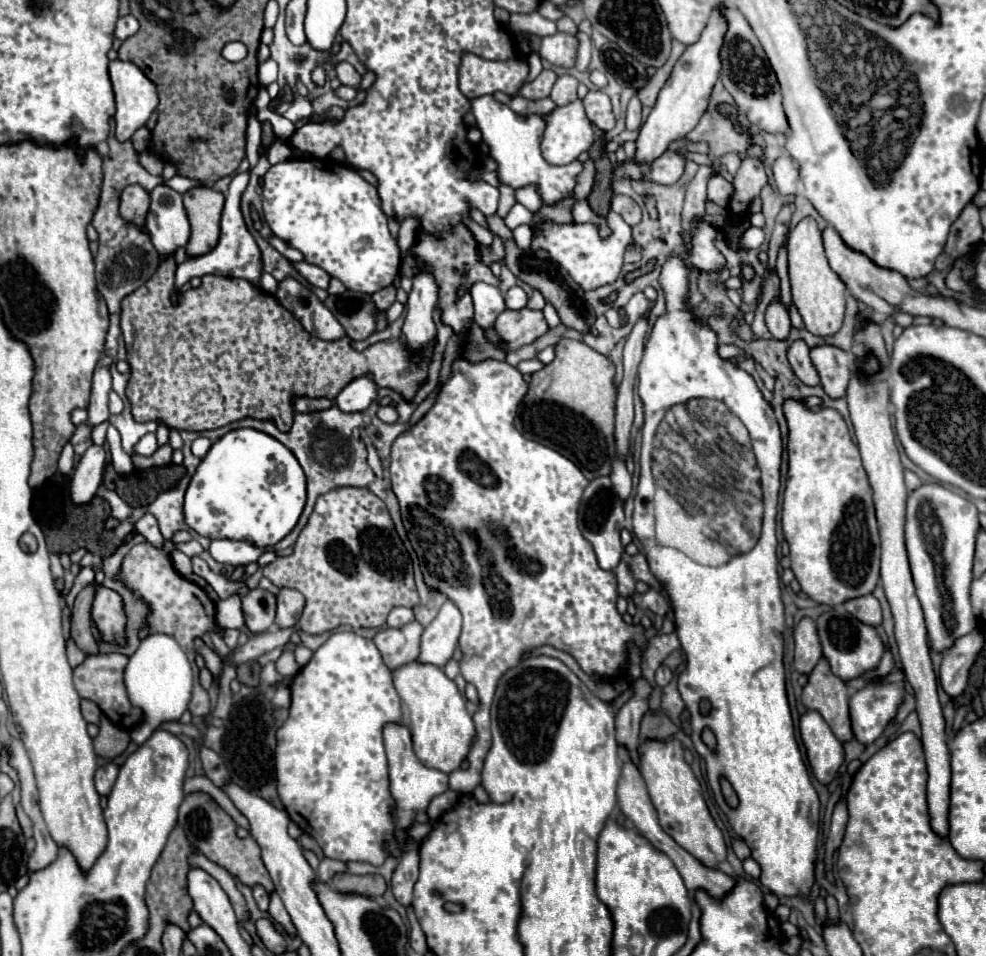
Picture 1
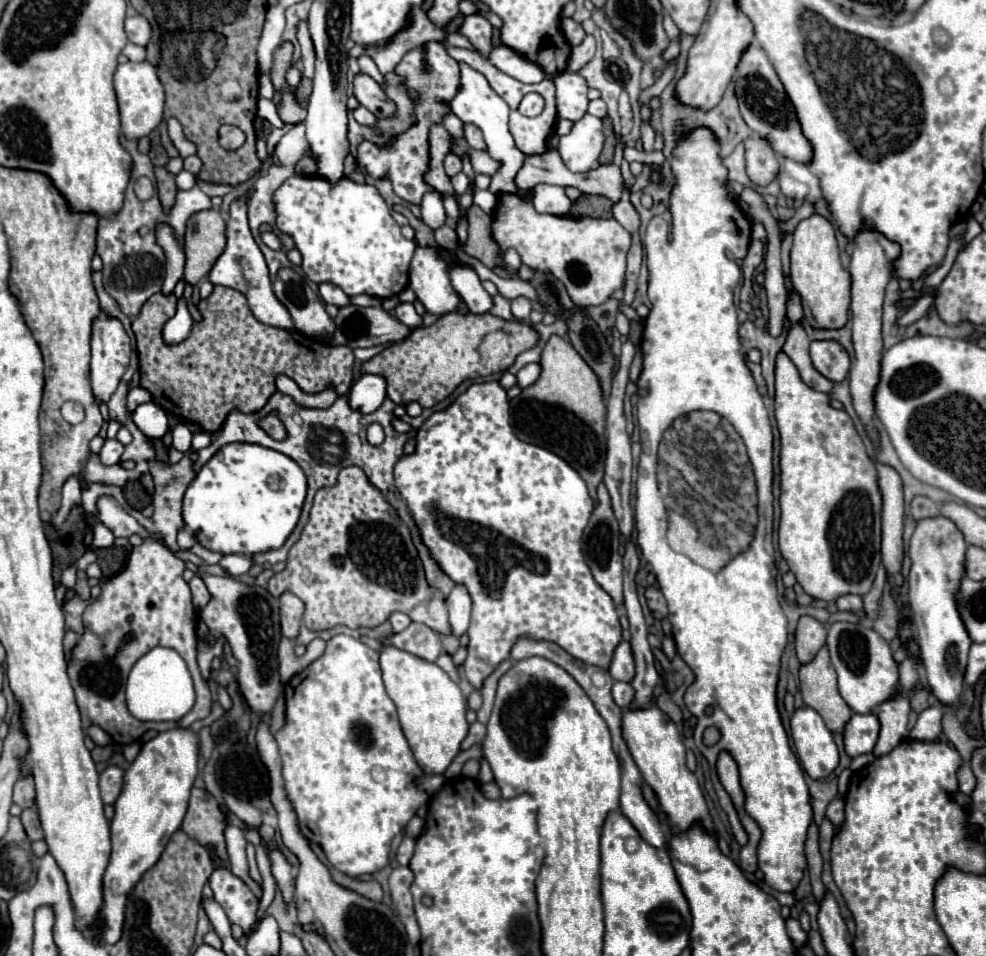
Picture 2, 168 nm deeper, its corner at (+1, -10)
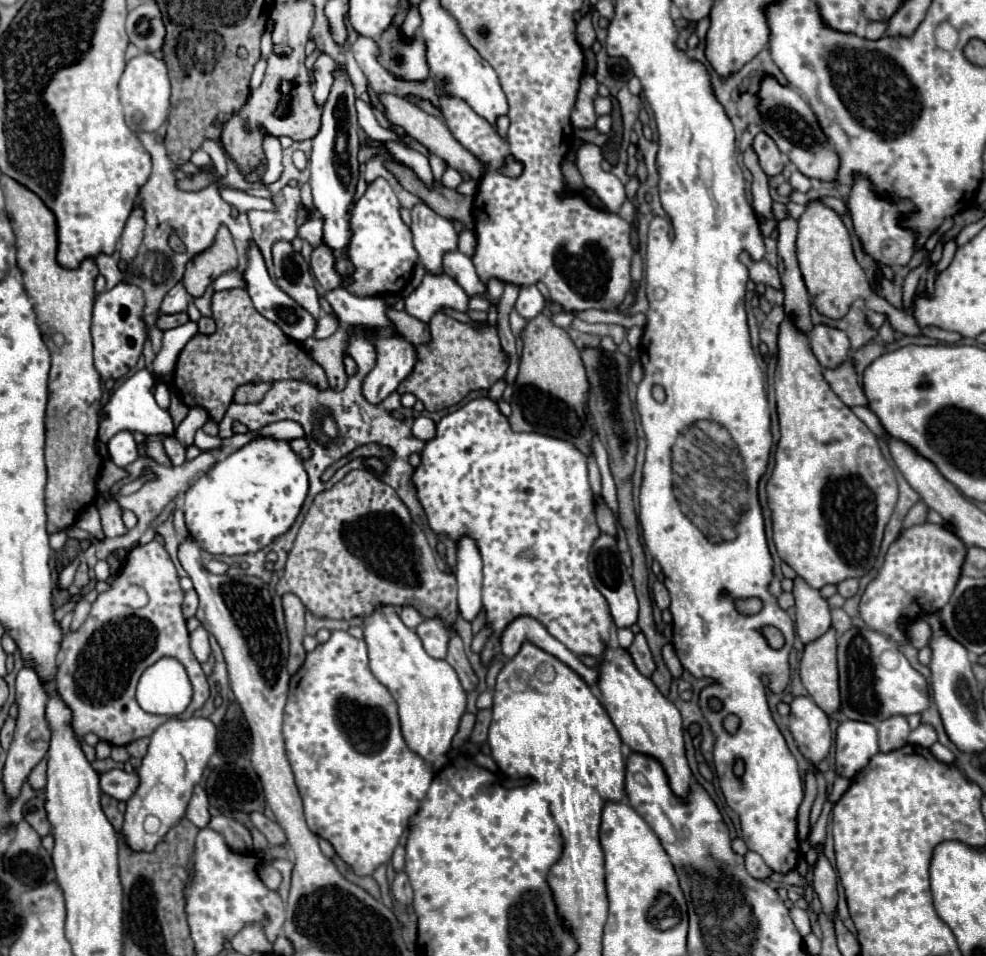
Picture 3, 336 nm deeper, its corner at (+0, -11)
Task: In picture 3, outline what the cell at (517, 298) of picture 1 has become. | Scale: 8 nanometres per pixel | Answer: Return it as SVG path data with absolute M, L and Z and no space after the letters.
M535 285L521 287L519 299L515 303L515 309L517 309L517 313L521 317L533 319L533 317L537 317L545 309L545 297L541 295L541 291Z

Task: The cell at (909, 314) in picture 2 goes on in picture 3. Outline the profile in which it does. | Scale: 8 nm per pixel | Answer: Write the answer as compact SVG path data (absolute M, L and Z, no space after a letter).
M955 238L951 239L944 245L942 258L936 267L935 277L937 277L941 271L945 270L949 266L949 263L951 263L954 257L956 249L957 244L955 242Z

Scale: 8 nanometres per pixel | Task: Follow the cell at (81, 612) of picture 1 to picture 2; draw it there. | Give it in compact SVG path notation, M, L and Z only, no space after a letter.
M78 570L76 594L78 594L82 600L90 600L90 586L88 586L88 576L86 576L82 570Z

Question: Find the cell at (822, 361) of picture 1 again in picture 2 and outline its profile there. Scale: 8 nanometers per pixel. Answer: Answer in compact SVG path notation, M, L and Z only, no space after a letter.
M832 340L812 342L810 344L810 356L812 356L814 368L822 376L832 380L834 384L840 384L848 376L850 358L838 342L832 342Z

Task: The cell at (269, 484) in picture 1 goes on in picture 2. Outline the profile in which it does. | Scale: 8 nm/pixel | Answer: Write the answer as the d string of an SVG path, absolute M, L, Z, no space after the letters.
M260 444L222 446L184 494L184 522L196 540L220 554L254 556L280 548L292 534L306 498L306 476L288 456Z

